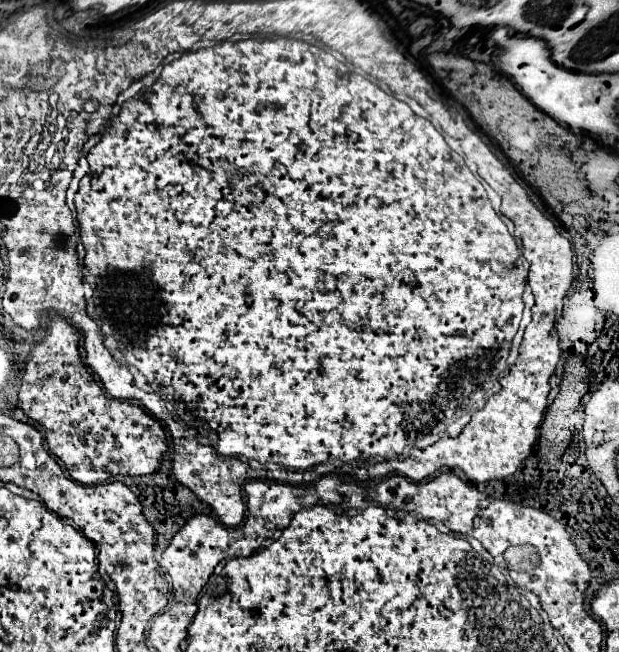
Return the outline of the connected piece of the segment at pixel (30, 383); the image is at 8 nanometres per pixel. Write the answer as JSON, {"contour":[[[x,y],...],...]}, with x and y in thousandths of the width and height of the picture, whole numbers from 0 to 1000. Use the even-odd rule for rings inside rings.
{"contour":[[[84,482],[71,518],[48,537],[48,546],[42,552],[36,592],[29,598],[32,626],[45,641],[52,641],[68,653],[81,693],[107,715],[120,739],[129,739],[136,745],[152,745],[171,739],[187,727],[233,730],[255,724],[262,699],[271,690],[265,656],[233,626],[204,613],[184,613],[171,607],[158,592],[158,586],[152,583],[152,577],[145,574],[145,567],[132,558],[126,525],[129,525],[126,506],[113,500],[103,488]]]}

